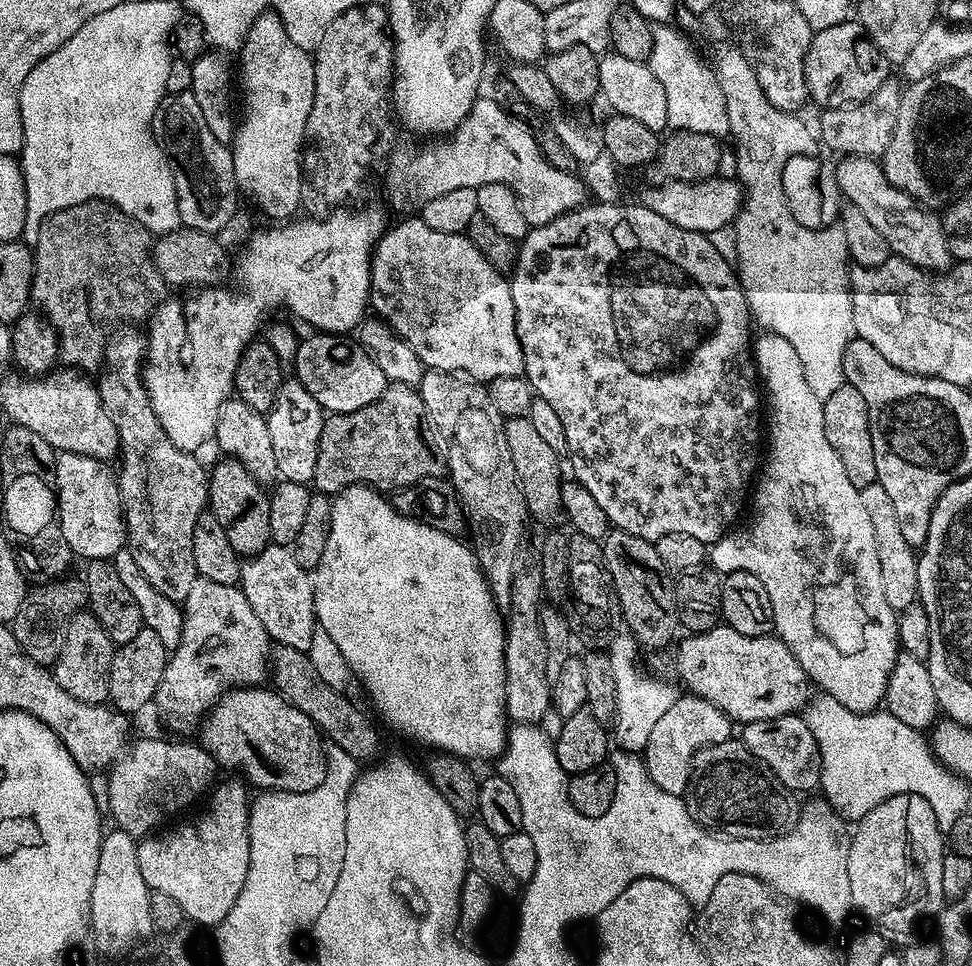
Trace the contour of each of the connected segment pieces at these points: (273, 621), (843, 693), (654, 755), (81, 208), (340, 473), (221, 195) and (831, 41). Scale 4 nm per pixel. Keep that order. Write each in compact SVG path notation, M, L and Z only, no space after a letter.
M269 543L256 556L247 557L240 565L240 583L250 610L258 614L258 622L268 631L277 645L285 644L299 652L311 649L312 639L318 636L314 590L309 569L294 562L291 547Z
M764 332L757 335L754 340L754 363L758 373L759 383L762 385L763 395L766 397L766 444L768 440L768 457L763 457L762 467L758 472L758 479L754 484L754 495L750 500L750 508L756 511L756 517L749 528L741 532L729 531L724 537L710 548L710 564L716 572L727 574L729 572L749 572L766 586L766 594L770 594L770 606L772 607L772 623L775 635L783 642L784 647L792 651L792 656L798 658L800 670L808 675L809 681L816 684L821 693L832 696L846 710L851 712L871 712L881 707L884 691L888 685L888 679L894 668L898 653L901 651L899 630L897 628L897 615L886 602L886 593L882 591L882 569L878 567L878 542L874 542L874 530L870 523L870 517L862 506L860 489L846 478L846 469L842 467L842 458L838 458L834 446L830 446L830 438L824 433L824 401L810 390L806 382L805 371L798 353L785 338L775 336L773 332Z
M691 694L677 695L670 710L655 723L642 753L644 765L654 786L664 790L666 794L683 797L688 790L694 754L706 746L714 746L733 739L732 728L734 724L728 719L728 715L718 710L718 706L706 702L706 698Z
M89 202L79 204L78 206L70 206L66 210L58 210L54 214L50 214L42 222L42 226L38 230L38 242L34 246L34 274L32 275L32 299L31 303L36 304L39 315L47 320L56 330L56 335L60 337L60 355L59 359L64 360L69 369L72 370L88 370L84 368L99 369L104 362L104 351L106 350L110 337L115 333L115 328L119 324L136 324L139 320L147 321L157 307L164 303L166 299L166 285L162 274L158 274L158 266L152 260L152 249L154 247L153 233L148 232L134 218L130 218L124 212L120 212L117 208L105 206L100 202Z
M389 383L388 388L382 390L374 402L370 402L370 406L362 406L362 410L353 412L334 412L325 419L312 484L320 494L335 494L352 484L367 484L377 490L403 490L419 485L427 481L424 480L427 476L436 476L439 472L442 472L442 464L426 439L424 403L419 391L410 385Z
M191 90L165 94L158 110L154 110L152 135L166 154L174 174L181 225L199 232L220 234L236 212L238 189L232 150L229 145L214 138Z
M849 18L838 22L838 26L826 26L825 28L815 29L812 33L810 50L804 59L804 81L808 87L808 94L811 103L817 104L817 109L845 108L848 105L859 104L860 101L867 99L890 77L890 62L882 50L873 44L868 37L868 31L862 27L859 19Z

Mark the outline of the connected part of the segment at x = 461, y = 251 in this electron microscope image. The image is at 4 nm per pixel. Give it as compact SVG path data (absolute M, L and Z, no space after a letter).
M404 218L401 220L404 220L401 224L396 224L393 228L391 225L385 231L372 252L372 273L370 274L370 290L368 291L368 303L371 311L413 348L415 354L424 364L425 369L433 372L460 373L473 382L491 382L494 378L524 376L524 354L518 338L518 330L516 329L514 294L512 293L509 277L498 271L484 257L482 250L478 250L478 246L474 246L474 242L470 242L470 238L465 233L442 234L438 230L426 226L426 222L419 218Z

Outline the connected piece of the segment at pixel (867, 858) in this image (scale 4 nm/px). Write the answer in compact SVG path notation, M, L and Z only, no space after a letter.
M898 794L883 800L878 806L874 806L870 810L870 814L863 816L855 825L856 833L850 836L848 844L848 869L850 870L850 894L852 895L852 903L857 913L868 916L867 923L875 926L879 931L892 936L908 936L911 937L915 930L916 924L920 924L923 920L931 921L933 918L939 917L941 908L945 907L946 901L942 894L942 858L946 851L946 836L942 831L942 824L938 821L938 813L930 810L930 802L926 802L926 798L922 798L918 794Z

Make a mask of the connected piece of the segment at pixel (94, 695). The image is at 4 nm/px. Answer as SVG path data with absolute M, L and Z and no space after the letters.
M81 610L68 621L64 628L62 650L54 665L54 675L58 686L66 690L75 700L87 704L104 704L108 700L110 690L110 666L114 645L102 630L98 618L91 611Z

